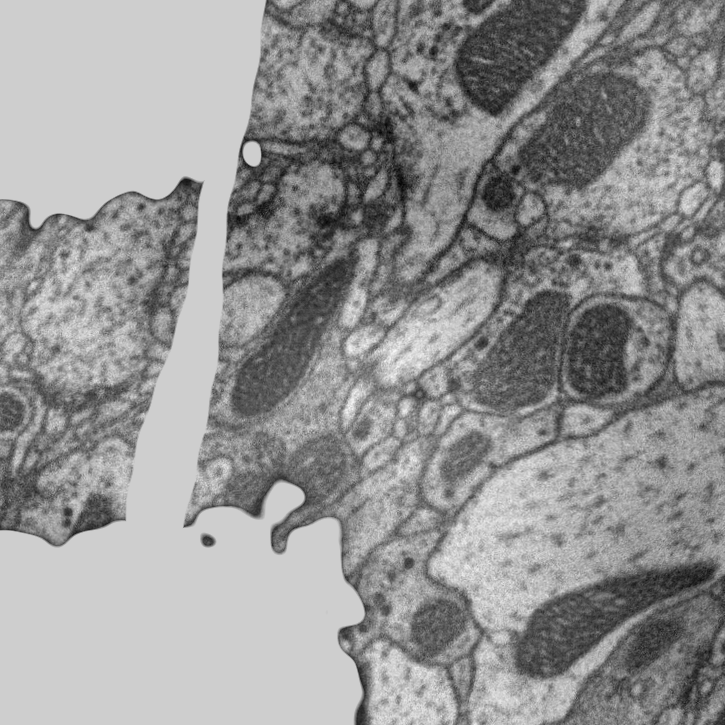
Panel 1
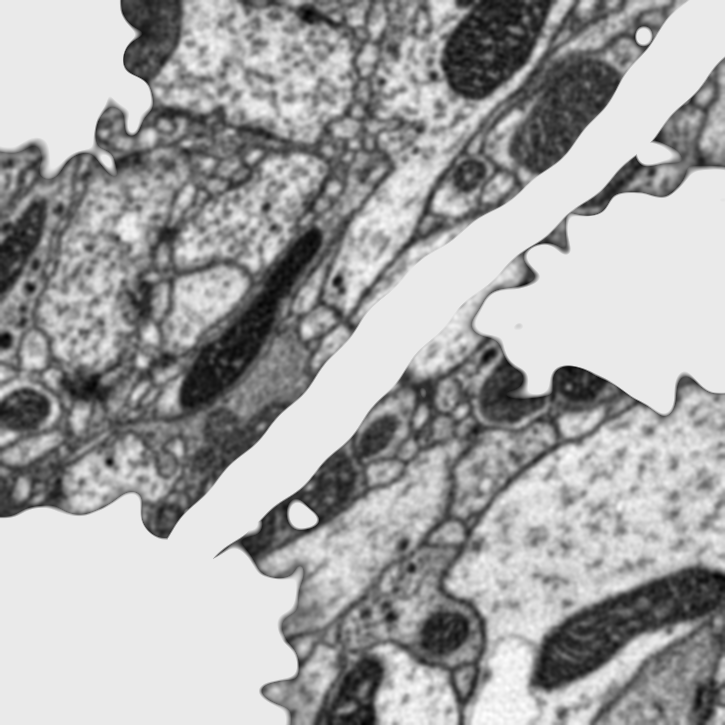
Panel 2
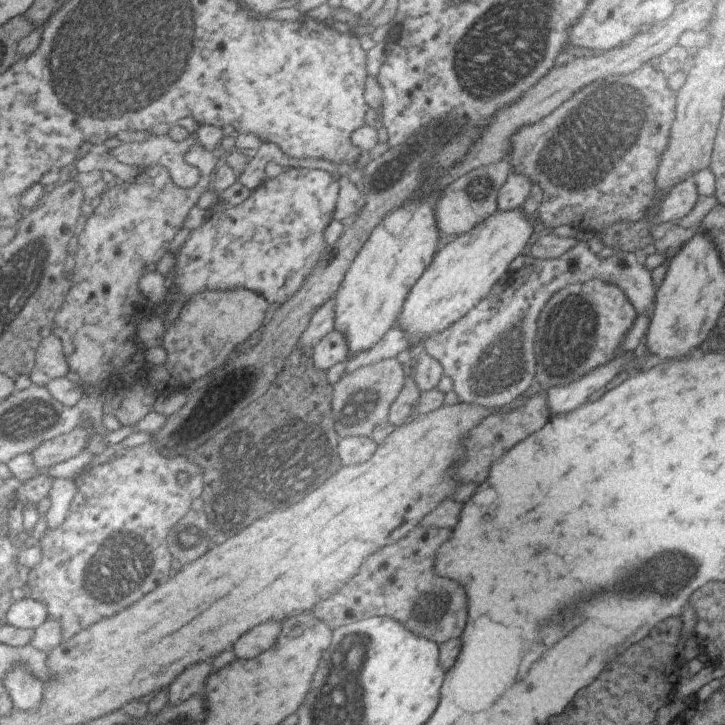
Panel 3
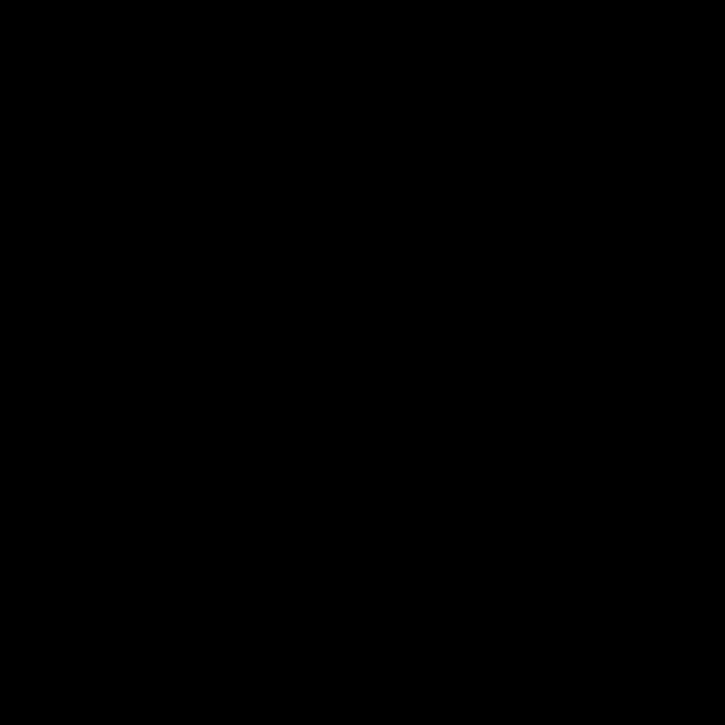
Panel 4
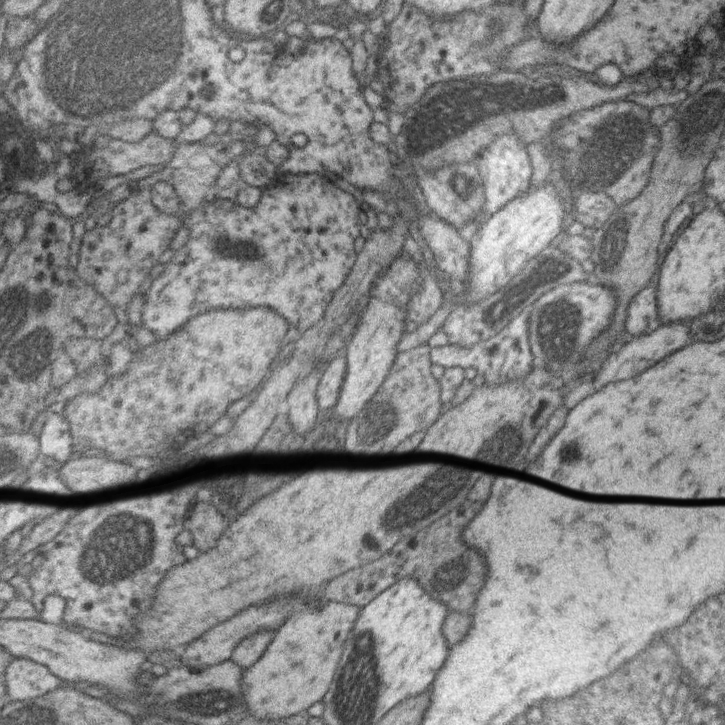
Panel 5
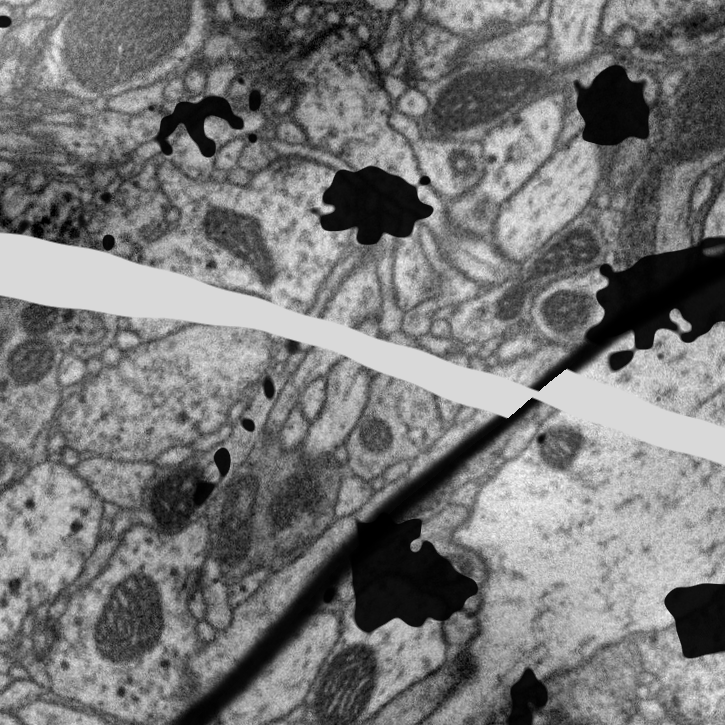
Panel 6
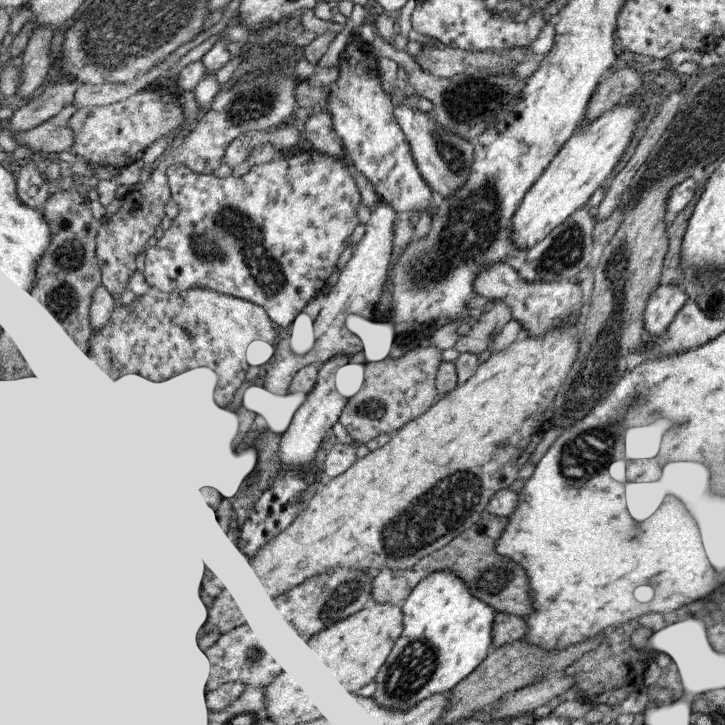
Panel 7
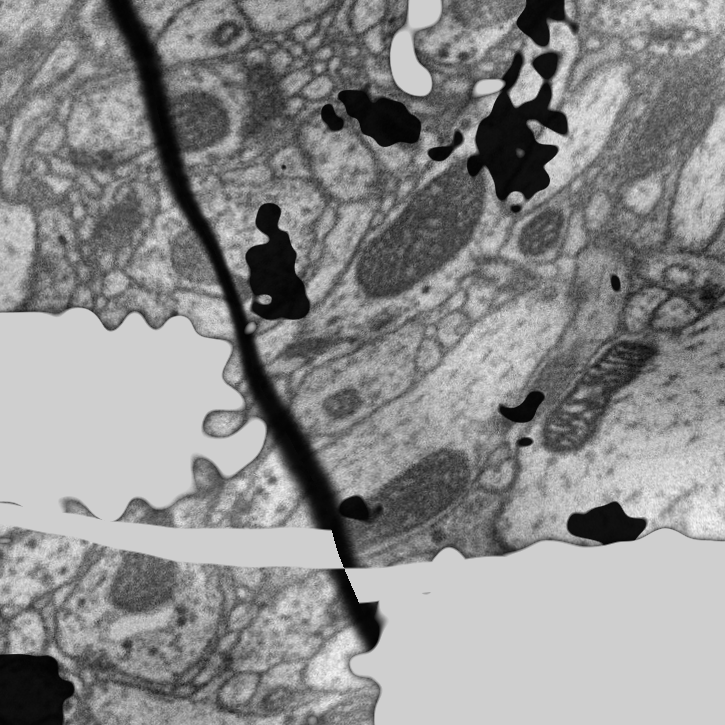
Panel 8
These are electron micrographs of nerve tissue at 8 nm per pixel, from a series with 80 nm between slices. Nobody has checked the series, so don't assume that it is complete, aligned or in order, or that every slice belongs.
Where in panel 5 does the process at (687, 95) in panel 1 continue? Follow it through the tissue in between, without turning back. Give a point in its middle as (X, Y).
(605, 156)

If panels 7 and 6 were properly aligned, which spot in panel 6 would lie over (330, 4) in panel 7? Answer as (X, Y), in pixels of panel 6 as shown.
(313, 15)

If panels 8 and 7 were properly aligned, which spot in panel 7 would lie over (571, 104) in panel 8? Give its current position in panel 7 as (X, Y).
(600, 115)

